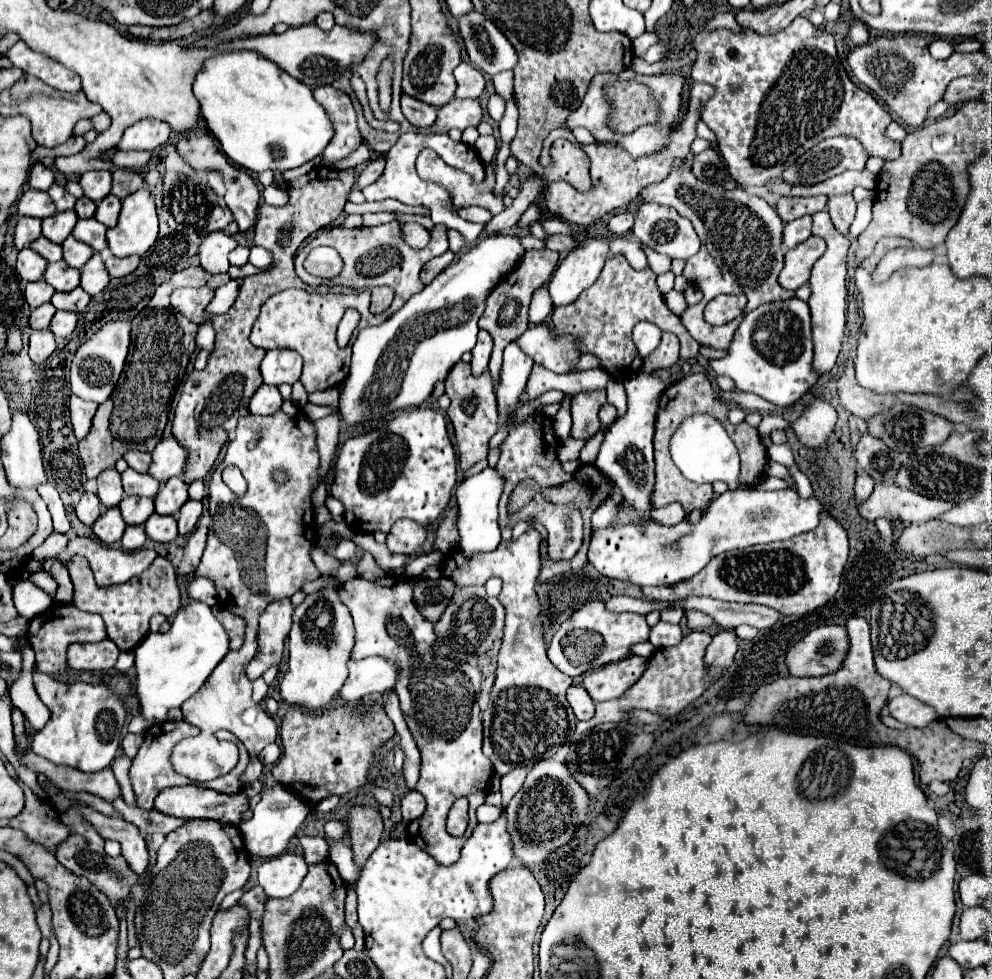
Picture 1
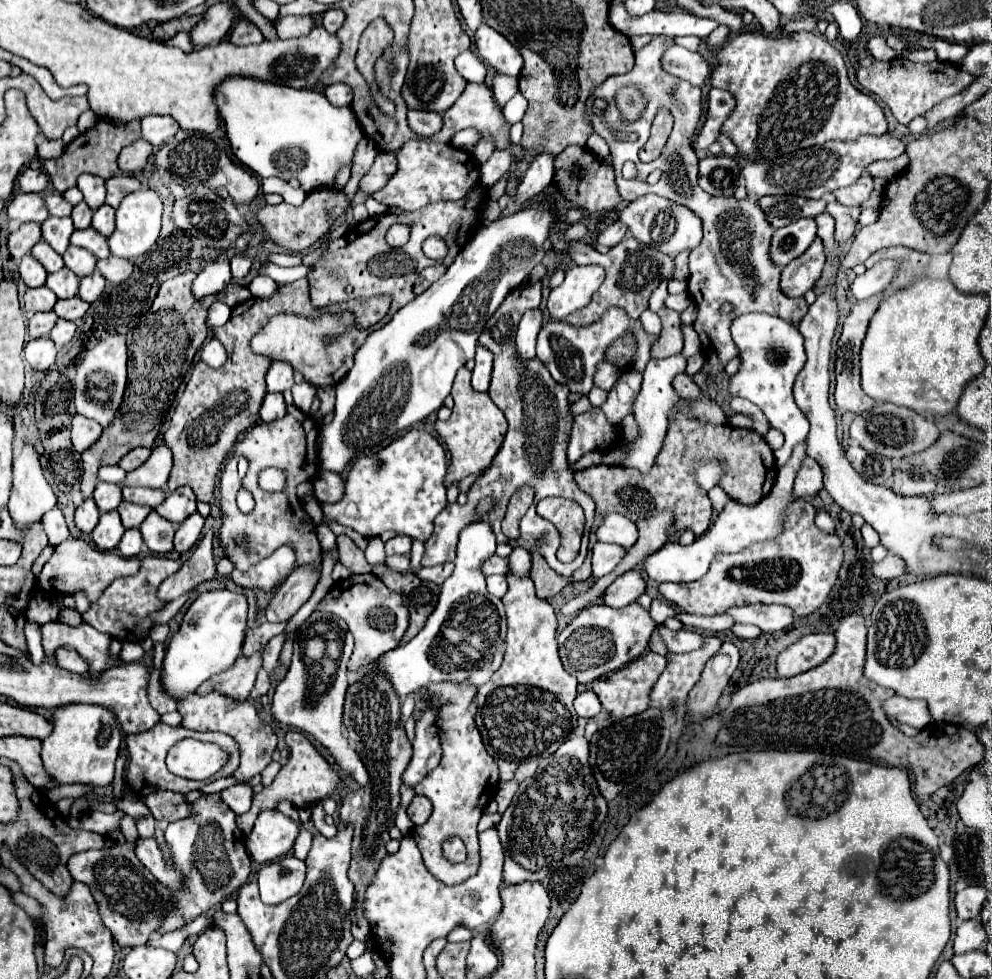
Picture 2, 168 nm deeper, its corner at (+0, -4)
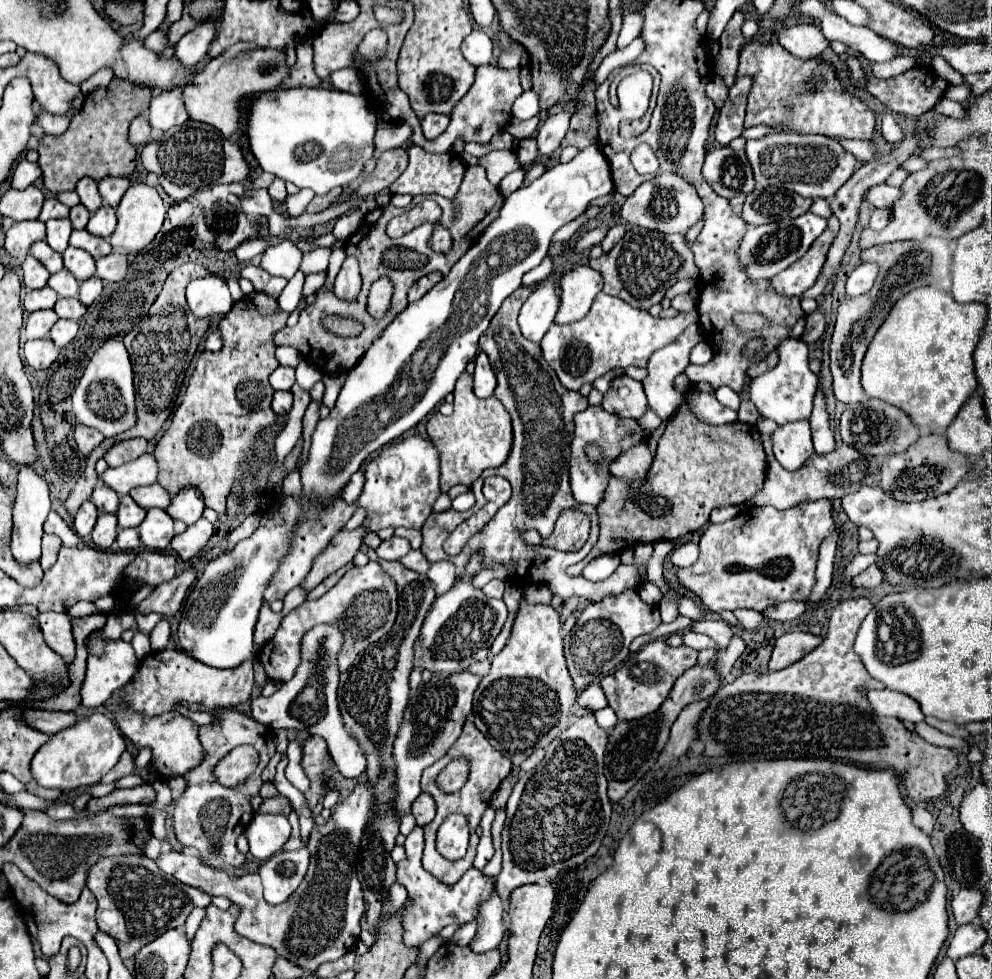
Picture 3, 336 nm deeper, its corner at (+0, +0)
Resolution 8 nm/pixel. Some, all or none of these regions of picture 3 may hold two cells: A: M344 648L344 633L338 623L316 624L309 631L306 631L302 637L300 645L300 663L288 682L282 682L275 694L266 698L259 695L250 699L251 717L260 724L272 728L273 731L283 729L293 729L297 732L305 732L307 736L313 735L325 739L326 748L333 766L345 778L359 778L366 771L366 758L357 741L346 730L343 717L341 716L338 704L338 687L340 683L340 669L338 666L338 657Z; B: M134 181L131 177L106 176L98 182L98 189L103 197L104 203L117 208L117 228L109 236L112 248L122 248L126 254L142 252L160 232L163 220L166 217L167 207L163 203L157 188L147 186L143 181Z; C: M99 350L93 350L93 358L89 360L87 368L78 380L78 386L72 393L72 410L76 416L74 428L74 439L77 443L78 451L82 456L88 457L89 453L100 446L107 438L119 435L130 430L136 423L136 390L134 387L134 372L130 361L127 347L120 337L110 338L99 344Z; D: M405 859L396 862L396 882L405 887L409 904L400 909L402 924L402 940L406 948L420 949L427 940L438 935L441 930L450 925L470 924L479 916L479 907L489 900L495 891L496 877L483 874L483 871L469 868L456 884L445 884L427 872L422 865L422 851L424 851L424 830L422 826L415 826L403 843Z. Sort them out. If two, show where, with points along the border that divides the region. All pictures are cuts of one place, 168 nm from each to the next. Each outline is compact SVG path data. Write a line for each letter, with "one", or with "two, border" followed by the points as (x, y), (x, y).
A: one
B: two, border (134, 181), (120, 198), (117, 207)
C: two, border (77, 422), (96, 428), (106, 438)
D: one

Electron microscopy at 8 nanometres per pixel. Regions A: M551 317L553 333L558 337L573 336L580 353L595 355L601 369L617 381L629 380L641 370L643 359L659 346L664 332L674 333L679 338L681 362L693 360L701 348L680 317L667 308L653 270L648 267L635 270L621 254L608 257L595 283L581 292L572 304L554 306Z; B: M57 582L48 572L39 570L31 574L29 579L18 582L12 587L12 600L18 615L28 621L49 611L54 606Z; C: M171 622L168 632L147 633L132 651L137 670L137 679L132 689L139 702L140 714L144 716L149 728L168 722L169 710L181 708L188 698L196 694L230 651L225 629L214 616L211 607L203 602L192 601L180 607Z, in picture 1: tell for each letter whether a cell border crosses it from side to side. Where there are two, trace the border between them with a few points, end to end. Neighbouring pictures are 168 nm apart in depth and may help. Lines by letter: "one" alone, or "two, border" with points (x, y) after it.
A: two, border (662, 332), (654, 323), (647, 320), (639, 321), (632, 328), (631, 339), (642, 359)
B: two, border (29, 579), (40, 588), (52, 596)
C: one

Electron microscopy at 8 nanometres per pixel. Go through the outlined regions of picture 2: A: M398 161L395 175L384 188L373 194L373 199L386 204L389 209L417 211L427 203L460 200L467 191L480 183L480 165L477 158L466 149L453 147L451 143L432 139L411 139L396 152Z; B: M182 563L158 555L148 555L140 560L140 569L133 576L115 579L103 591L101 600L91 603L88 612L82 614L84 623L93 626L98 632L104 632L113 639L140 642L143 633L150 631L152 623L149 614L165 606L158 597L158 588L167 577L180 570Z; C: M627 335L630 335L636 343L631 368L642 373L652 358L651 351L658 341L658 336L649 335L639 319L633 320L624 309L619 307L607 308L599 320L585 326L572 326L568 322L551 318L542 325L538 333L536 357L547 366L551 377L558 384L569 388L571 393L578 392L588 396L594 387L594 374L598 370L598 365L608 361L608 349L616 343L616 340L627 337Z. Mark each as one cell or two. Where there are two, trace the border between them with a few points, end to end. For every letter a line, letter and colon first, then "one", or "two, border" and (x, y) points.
A: one
B: one
C: one

